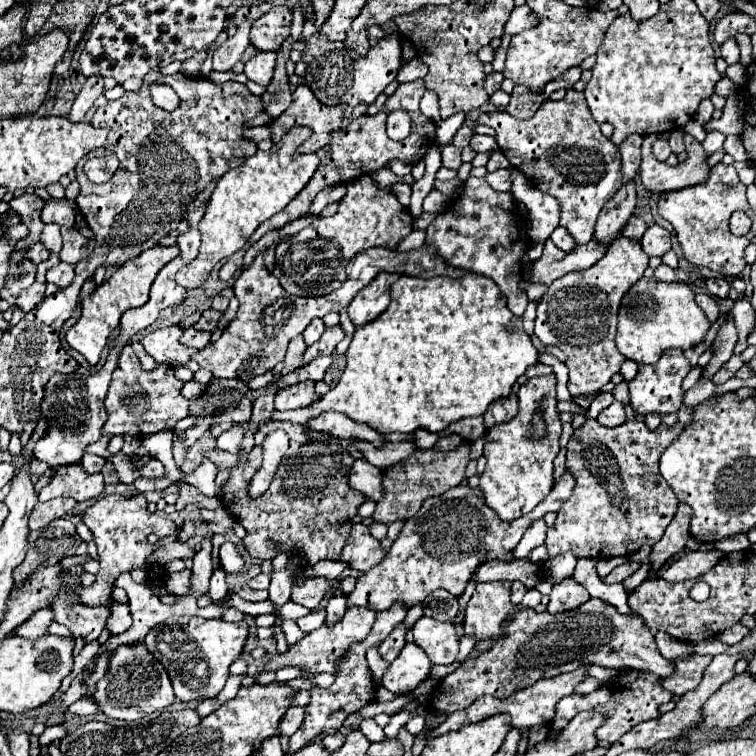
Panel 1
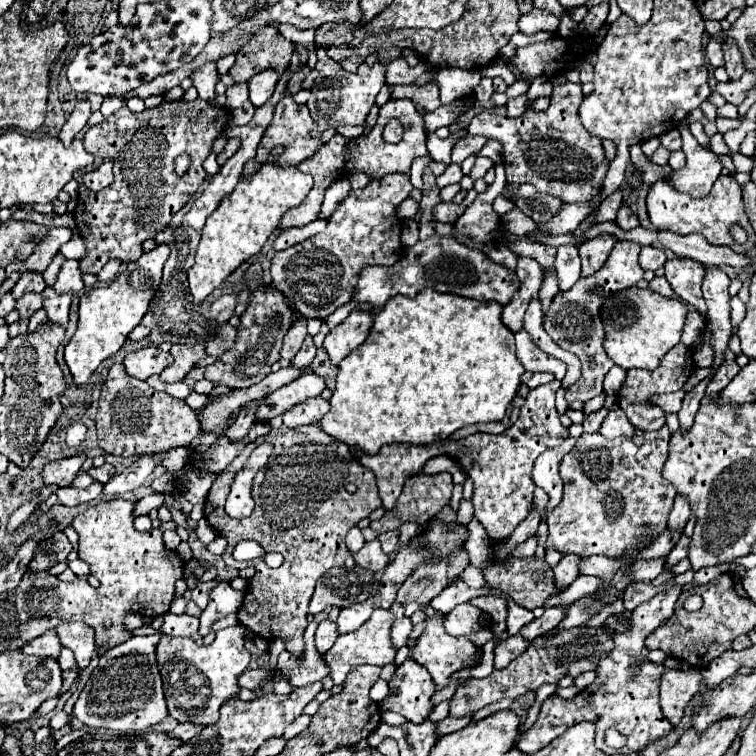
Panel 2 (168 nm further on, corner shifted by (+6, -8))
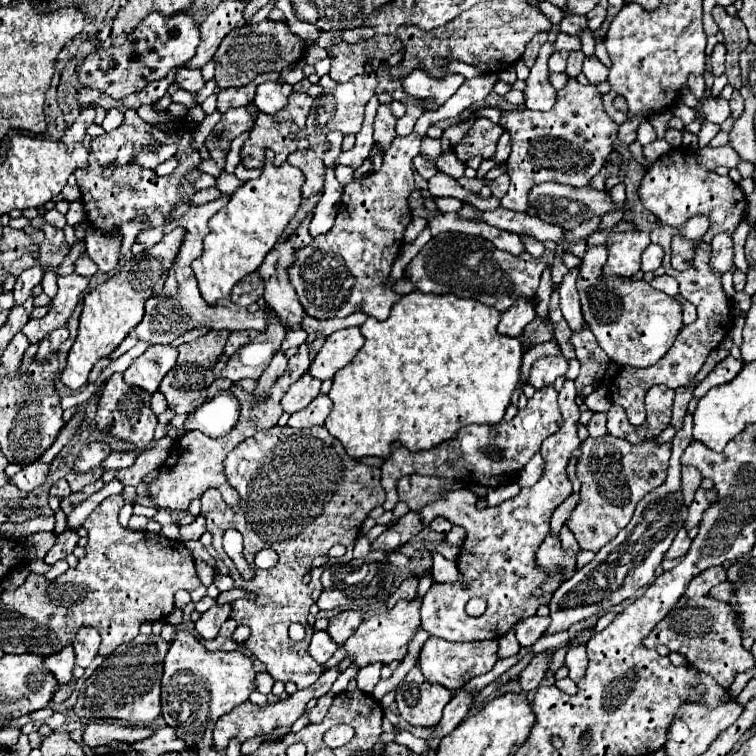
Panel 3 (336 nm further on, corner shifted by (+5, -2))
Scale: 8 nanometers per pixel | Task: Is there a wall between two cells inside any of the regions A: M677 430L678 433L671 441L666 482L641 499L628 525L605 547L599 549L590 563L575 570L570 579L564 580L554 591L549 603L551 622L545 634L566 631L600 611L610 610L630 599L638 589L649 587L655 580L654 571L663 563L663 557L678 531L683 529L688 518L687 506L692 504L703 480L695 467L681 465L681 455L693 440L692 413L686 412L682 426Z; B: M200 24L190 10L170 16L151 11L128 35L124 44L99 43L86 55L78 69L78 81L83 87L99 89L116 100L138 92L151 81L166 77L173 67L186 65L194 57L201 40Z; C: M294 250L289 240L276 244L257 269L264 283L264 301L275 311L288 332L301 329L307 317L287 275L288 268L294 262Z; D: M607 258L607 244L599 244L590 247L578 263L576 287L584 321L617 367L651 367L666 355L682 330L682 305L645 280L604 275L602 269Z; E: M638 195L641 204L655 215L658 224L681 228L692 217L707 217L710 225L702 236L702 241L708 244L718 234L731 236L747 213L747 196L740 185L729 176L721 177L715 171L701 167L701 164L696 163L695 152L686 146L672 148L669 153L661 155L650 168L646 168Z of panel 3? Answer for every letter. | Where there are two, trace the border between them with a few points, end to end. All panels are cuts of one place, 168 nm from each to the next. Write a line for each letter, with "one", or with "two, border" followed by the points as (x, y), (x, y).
A: two, border (682, 465), (680, 467), (680, 489), (682, 499), (687, 505)
B: one
C: one
D: one
E: one

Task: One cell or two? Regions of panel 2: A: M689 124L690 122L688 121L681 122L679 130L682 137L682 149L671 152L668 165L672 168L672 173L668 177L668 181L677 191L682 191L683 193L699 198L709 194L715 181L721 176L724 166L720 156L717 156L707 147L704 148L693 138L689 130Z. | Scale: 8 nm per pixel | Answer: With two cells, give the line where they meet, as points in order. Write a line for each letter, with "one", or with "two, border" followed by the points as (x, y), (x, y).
A: two, border (682, 149), (686, 156), (686, 161), (680, 169), (672, 172)

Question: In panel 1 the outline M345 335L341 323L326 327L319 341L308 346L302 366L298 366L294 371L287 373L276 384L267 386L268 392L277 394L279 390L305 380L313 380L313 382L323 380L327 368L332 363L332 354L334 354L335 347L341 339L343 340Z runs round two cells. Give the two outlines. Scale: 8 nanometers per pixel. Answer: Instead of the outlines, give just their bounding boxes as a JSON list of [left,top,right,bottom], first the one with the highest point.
[[302,323,345,364],[267,356,332,394]]

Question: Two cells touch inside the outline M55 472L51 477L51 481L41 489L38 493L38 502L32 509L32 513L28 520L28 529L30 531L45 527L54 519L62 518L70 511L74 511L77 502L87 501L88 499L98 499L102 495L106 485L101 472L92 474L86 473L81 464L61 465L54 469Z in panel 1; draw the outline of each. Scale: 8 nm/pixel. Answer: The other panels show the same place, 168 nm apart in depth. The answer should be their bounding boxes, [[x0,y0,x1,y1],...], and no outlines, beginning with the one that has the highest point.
[[38,464,106,502],[28,497,77,531]]

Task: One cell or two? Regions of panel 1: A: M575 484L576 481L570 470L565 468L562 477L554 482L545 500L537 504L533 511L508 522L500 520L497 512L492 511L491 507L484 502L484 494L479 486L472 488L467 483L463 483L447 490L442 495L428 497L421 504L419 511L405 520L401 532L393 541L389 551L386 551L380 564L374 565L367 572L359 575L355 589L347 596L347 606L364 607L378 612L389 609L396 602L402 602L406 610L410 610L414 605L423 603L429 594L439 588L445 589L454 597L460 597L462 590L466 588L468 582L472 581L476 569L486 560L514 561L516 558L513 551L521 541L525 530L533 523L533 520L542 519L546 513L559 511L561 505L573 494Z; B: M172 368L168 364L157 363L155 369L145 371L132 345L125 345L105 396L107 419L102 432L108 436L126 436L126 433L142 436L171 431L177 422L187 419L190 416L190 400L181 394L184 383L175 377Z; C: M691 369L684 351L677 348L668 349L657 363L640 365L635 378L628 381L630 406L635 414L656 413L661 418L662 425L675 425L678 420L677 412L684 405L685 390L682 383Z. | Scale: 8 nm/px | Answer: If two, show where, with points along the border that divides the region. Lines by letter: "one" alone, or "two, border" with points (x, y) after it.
A: one
B: one
C: one

